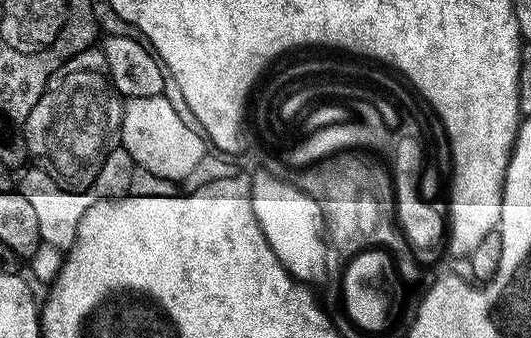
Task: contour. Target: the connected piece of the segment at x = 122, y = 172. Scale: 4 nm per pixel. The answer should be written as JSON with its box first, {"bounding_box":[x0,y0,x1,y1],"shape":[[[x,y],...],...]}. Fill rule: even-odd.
{"bounding_box":[17,149,136,249],"shape":[[[116,149],[116,151],[112,150],[107,158],[104,159],[103,167],[99,170],[99,174],[94,179],[94,182],[91,183],[89,190],[83,189],[75,191],[79,193],[62,191],[61,188],[55,185],[57,184],[56,180],[38,165],[28,166],[26,170],[22,172],[22,174],[24,173],[23,180],[21,180],[20,183],[18,180],[17,190],[19,194],[25,197],[25,201],[29,201],[29,205],[33,205],[33,209],[37,213],[40,240],[42,240],[46,246],[48,243],[51,247],[63,247],[62,249],[67,249],[75,242],[75,234],[81,225],[81,217],[77,217],[77,211],[81,211],[81,209],[90,209],[93,201],[113,199],[128,194],[131,175],[135,169],[136,166],[131,162],[129,153],[122,149]],[[69,205],[73,205],[73,213],[69,213],[69,211],[71,211]],[[45,211],[51,211],[51,213],[53,213],[53,211],[59,211],[59,213],[63,211],[63,213],[67,213],[65,217],[57,217],[57,219],[63,219],[63,221],[61,221],[63,227],[40,227],[47,223]]]}

